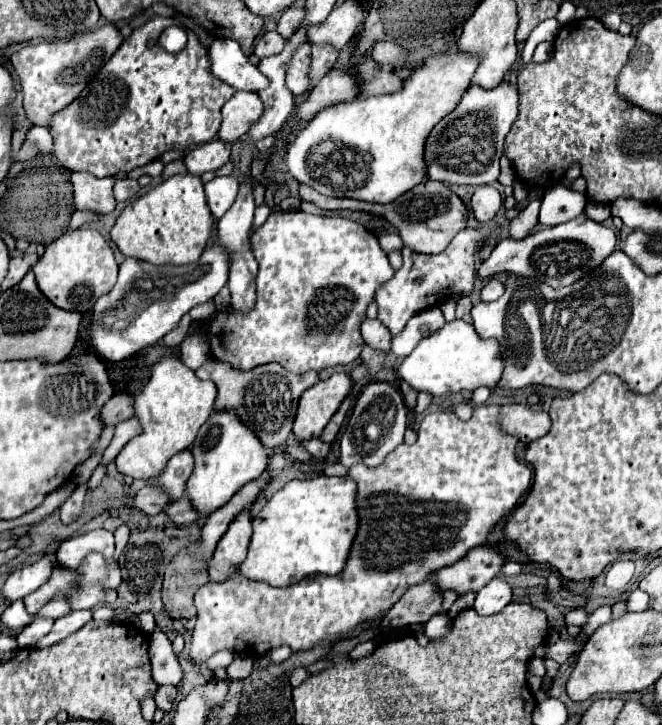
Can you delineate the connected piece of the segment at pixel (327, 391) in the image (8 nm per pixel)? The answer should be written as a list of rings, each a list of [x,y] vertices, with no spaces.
[[[334,373],[326,381],[318,381],[300,397],[292,433],[298,441],[320,437],[340,403],[352,389],[352,379],[346,373]]]

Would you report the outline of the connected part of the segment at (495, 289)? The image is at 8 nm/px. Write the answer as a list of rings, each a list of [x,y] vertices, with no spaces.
[[[492,277],[482,287],[482,301],[496,301],[498,297],[502,297],[502,293],[504,293],[504,285],[496,277]]]

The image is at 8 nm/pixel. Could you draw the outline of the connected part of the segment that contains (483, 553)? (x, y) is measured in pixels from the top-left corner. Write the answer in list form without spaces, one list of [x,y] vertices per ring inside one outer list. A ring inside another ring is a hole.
[[[476,547],[456,561],[452,567],[444,567],[436,573],[436,583],[442,591],[452,589],[458,595],[478,591],[490,579],[500,573],[504,559],[490,547]]]

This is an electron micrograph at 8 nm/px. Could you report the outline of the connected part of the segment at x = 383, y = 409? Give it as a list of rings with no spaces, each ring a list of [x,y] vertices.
[[[370,383],[364,387],[362,395],[356,399],[348,425],[340,437],[340,463],[352,467],[364,463],[368,467],[378,467],[390,451],[394,451],[404,441],[404,431],[408,425],[408,409],[402,395],[390,383]]]

